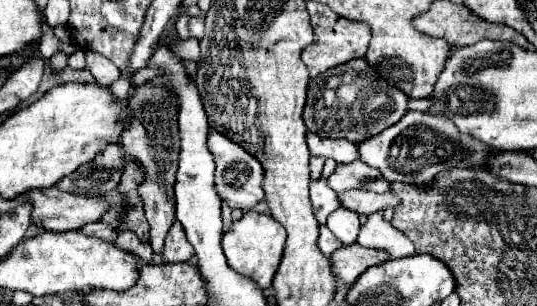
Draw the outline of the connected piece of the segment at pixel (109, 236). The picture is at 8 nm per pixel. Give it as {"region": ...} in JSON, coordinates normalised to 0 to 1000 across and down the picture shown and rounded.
{"region":[[[173,725],[173,732],[158,732],[155,752],[147,758],[158,758],[162,771],[181,771],[188,784],[203,784],[203,791],[214,791],[218,784],[218,752],[196,725]]]}

